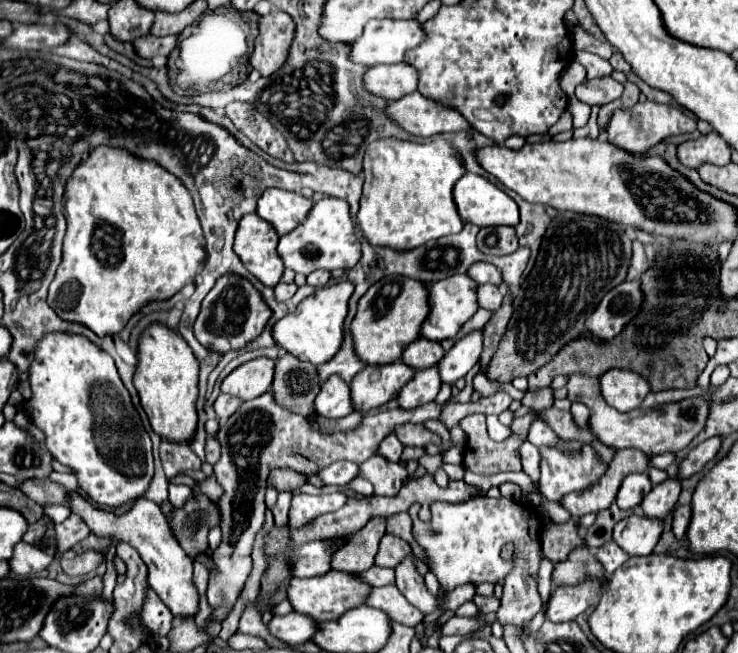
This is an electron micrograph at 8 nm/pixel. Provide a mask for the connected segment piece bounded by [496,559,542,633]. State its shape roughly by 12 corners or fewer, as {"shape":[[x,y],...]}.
{"shape":[[522,563],[504,579],[496,619],[522,633],[542,599]]}

